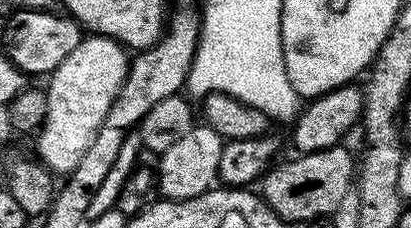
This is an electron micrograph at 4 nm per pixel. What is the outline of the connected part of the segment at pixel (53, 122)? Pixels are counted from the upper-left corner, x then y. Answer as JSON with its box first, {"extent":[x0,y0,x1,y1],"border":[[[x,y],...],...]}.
{"extent":[35,34,129,174],"border":[[[88,34],[47,77],[48,104],[44,107],[44,122],[35,133],[35,155],[49,172],[67,174],[82,162],[82,154],[90,148],[106,110],[110,110],[128,77],[129,63],[129,53],[116,41]]]}

